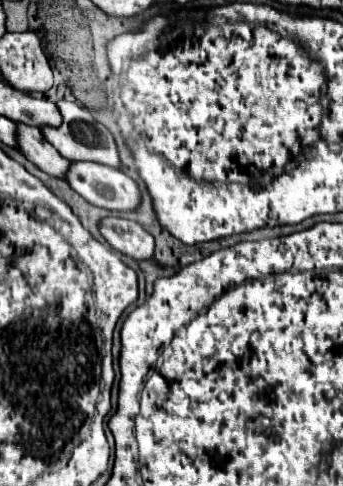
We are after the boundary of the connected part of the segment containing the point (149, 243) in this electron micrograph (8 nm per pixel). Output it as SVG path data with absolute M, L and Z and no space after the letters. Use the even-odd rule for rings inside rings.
M103 218L99 232L115 250L129 258L149 260L153 256L153 236L133 220Z

